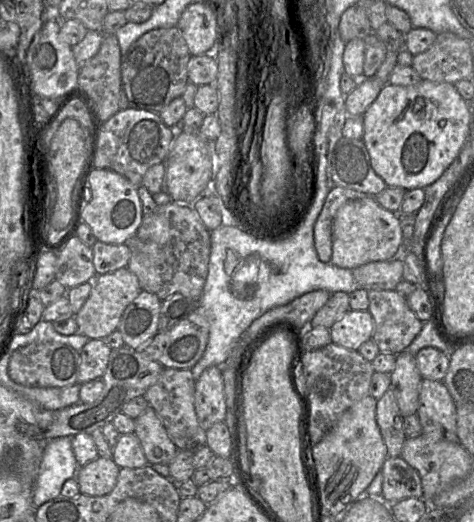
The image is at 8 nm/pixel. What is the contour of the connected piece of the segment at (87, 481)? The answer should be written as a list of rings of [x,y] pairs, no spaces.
[[[98,456],[77,470],[80,493],[88,496],[109,494],[117,484],[119,472],[120,468],[113,459]]]

